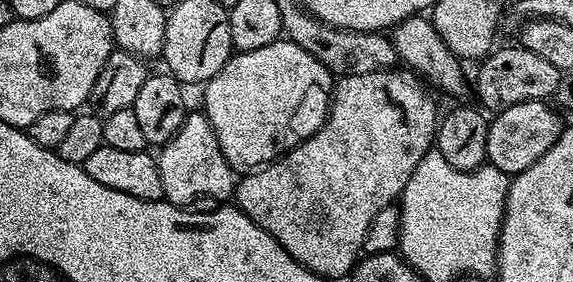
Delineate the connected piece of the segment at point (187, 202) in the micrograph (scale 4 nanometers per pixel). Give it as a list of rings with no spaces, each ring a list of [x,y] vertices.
[[[200,111],[188,113],[180,130],[160,149],[160,152],[157,159],[164,199],[173,206],[187,208],[201,198],[225,202],[232,197],[237,183],[235,171],[227,164],[214,129],[211,128],[204,113]]]

